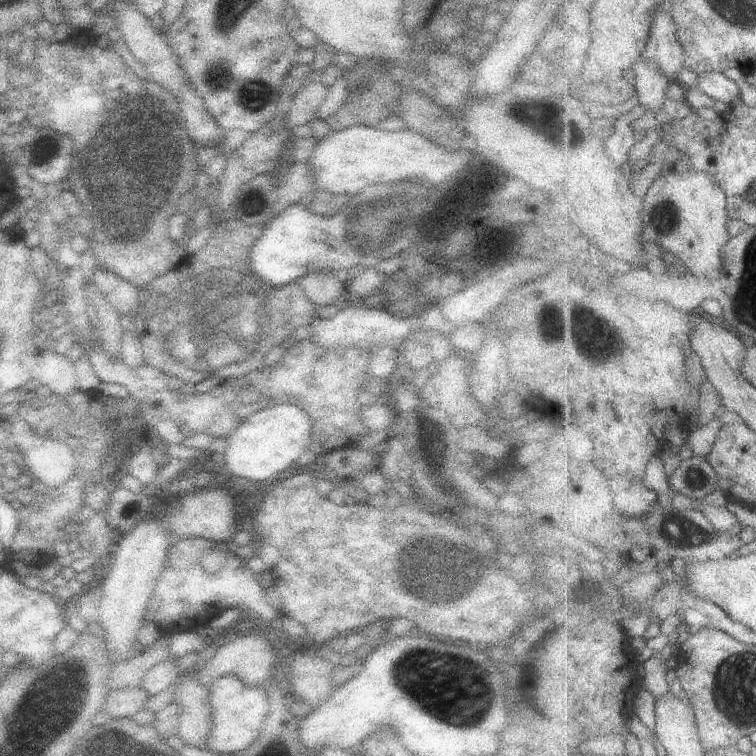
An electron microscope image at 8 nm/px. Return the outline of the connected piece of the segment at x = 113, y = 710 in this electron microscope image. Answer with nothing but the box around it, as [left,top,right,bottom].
[104,686,148,718]

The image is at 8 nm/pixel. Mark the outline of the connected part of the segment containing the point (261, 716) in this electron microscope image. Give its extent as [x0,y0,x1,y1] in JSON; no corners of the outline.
[208,676,268,754]

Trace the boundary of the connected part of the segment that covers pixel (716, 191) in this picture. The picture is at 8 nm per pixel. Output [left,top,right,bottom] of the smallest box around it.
[644,168,731,279]

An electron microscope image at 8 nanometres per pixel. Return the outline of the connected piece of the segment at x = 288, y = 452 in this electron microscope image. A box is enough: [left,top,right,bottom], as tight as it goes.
[215,404,312,484]

